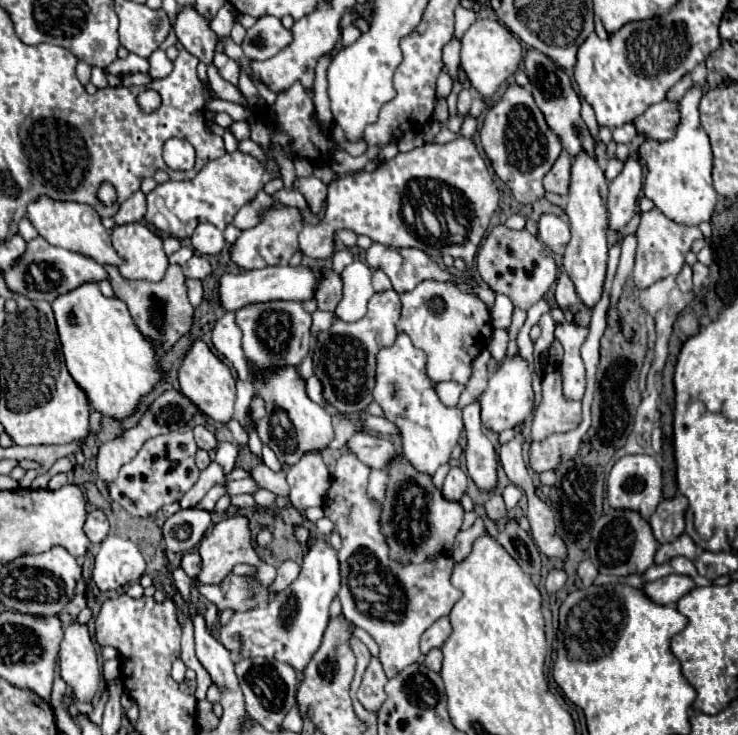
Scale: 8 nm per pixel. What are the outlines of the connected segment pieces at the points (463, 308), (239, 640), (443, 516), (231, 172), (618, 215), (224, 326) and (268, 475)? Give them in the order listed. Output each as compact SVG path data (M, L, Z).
M425 280L421 282L415 290L401 294L401 318L397 322L397 332L405 332L415 348L421 348L427 354L427 376L429 380L433 380L435 384L439 382L459 382L459 384L467 384L471 374L473 374L473 360L479 356L481 350L487 348L491 334L493 334L493 326L491 326L491 316L489 316L489 308L473 294L463 294L457 286L447 284L447 282L435 282L435 280Z
M315 540L305 556L299 578L281 594L275 594L271 604L257 606L249 612L235 612L227 626L221 628L221 644L241 658L275 658L295 670L303 670L313 652L321 646L325 626L329 622L329 606L339 592L339 560L337 552L323 540Z
M403 456L395 458L389 468L387 494L383 498L381 526L391 548L391 556L399 562L425 562L451 548L461 522L463 508L459 502L449 502L443 498L427 474L417 472Z
M243 152L225 154L225 156L217 158L217 160L211 160L205 168L201 168L193 180L185 180L185 182L171 182L169 180L165 184L159 184L153 192L147 194L147 214L145 214L145 220L149 224L153 224L159 232L167 232L169 236L175 236L175 238L191 236L199 222L209 222L209 224L217 226L219 230L225 230L225 226L233 222L233 216L237 214L237 210L243 204L247 204L251 198L255 198L255 194L265 186L265 182L269 182L273 176L279 174L277 162L271 158L269 152L267 152L267 156L269 156L269 164L263 166L259 160L255 160L253 156L243 154Z
M627 160L623 172L609 182L609 228L617 234L637 212L637 202L643 186L643 168L637 160Z
M227 312L221 320L217 320L211 340L217 352L223 354L233 364L233 368L237 370L237 377L241 380L249 380L251 374L241 350L241 330L235 324L233 312Z
M263 462L257 464L253 470L251 470L251 476L255 478L255 482L261 486L261 488L267 488L271 492L275 492L277 496L289 496L289 484L285 480L285 470L281 472L273 472L269 470Z

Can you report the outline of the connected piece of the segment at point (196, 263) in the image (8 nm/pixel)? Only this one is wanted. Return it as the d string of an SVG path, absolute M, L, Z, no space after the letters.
M195 254L195 256L183 266L183 274L185 274L187 278L203 280L203 278L207 278L207 276L211 274L211 264L209 264L209 260L207 260L205 256Z

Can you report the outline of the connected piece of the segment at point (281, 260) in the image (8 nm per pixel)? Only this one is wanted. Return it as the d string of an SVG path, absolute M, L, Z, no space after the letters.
M269 206L261 214L261 222L249 230L243 230L237 242L231 246L231 260L235 264L289 264L291 256L299 250L297 236L303 228L303 214L297 208L273 208Z

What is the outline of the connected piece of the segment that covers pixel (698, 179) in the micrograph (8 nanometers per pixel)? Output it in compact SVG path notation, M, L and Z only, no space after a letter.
M693 86L683 96L679 110L681 110L681 124L675 132L675 138L669 142L643 142L641 144L641 160L647 166L643 194L655 202L655 206L673 222L685 226L699 226L701 222L709 222L711 214L717 204L717 192L711 182L711 168L713 168L713 154L709 146L709 138L699 122L699 100L703 92L701 88Z

